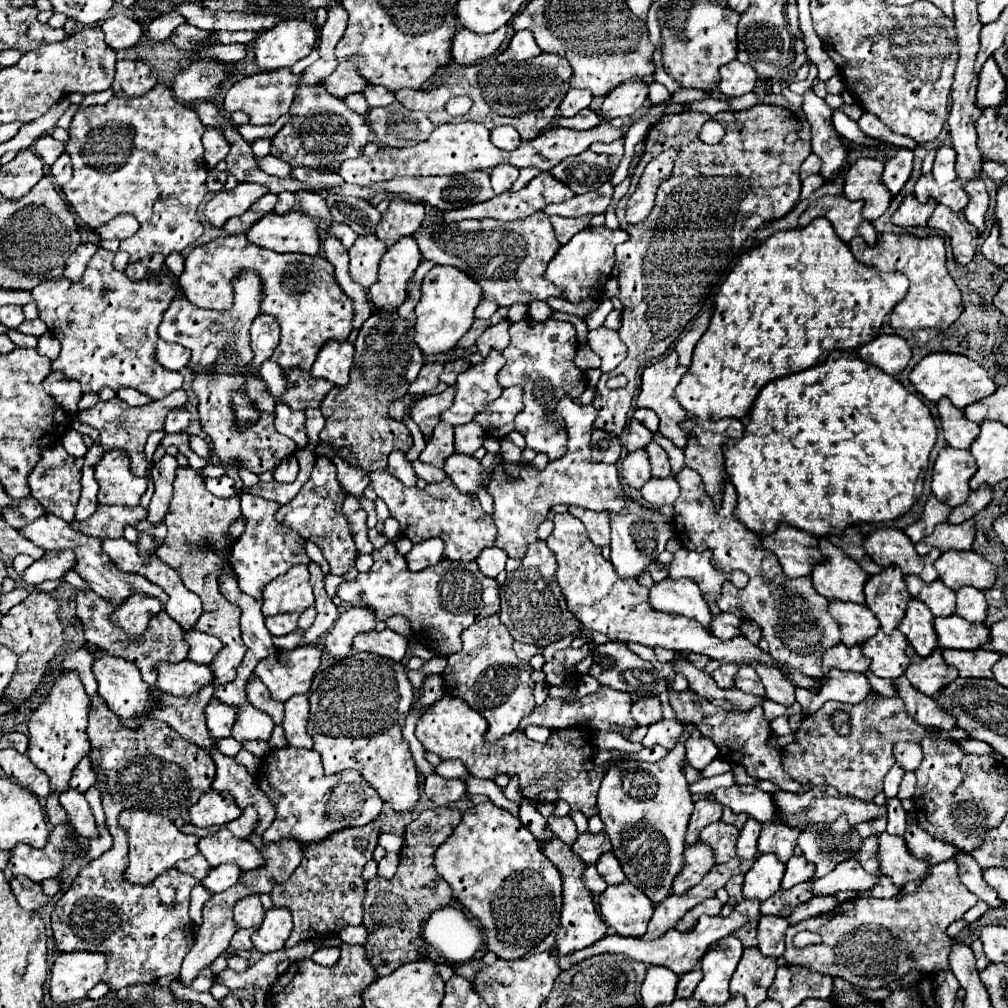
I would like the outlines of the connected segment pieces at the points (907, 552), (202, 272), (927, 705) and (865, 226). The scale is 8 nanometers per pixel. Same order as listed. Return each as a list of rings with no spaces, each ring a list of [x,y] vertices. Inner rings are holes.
[[[882,528],[872,532],[864,540],[864,550],[882,568],[888,568],[892,564],[902,568],[906,576],[916,574],[926,582],[938,580],[934,562],[938,560],[942,550],[932,550],[928,556],[920,556],[916,554],[912,540],[902,530]]]
[[[232,234],[224,238],[216,238],[206,246],[194,248],[186,256],[186,268],[180,276],[180,288],[188,296],[192,304],[198,308],[210,310],[226,310],[232,304],[232,288],[230,280],[242,270],[258,270],[262,276],[264,300],[262,312],[272,314],[280,328],[282,338],[272,358],[282,368],[312,368],[320,348],[328,340],[346,340],[352,332],[354,306],[350,296],[338,288],[334,278],[334,268],[322,256],[298,256],[298,254],[278,254],[266,252],[246,240],[244,234]]]
[[[900,676],[896,680],[896,692],[898,696],[906,702],[906,710],[910,712],[910,716],[926,726],[926,728],[940,728],[940,730],[952,730],[956,726],[954,716],[950,716],[948,712],[944,712],[936,700],[932,700],[930,696],[918,692],[910,680],[906,676]]]
[[[832,196],[832,206],[824,206],[822,202],[812,204],[800,216],[800,228],[808,226],[814,218],[826,218],[832,222],[836,234],[842,242],[850,242],[854,236],[864,238],[866,244],[874,246],[878,236],[874,226],[862,218],[862,202],[850,202],[846,196]]]

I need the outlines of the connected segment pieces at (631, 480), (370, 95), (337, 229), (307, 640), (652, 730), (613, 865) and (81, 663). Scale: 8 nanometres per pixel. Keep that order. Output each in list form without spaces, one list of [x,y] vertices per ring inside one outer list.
[[[636,450],[626,454],[626,458],[622,460],[622,478],[628,486],[636,490],[640,490],[644,482],[650,480],[650,464],[646,450]]]
[[[366,86],[364,96],[370,108],[387,106],[396,101],[394,92],[386,92],[386,88],[378,88],[378,86]]]
[[[332,224],[330,226],[330,232],[332,232],[332,236],[338,236],[338,240],[342,240],[342,244],[346,246],[346,248],[350,248],[352,244],[354,244],[354,240],[358,238],[358,234],[348,226],[348,224]]]
[[[310,562],[308,572],[310,572],[310,582],[312,582],[312,588],[314,588],[314,596],[316,596],[314,606],[318,610],[318,616],[316,616],[314,624],[304,632],[304,644],[316,644],[316,640],[332,628],[334,620],[338,618],[338,612],[336,612],[336,606],[332,604],[332,600],[328,598],[328,594],[324,590],[324,578],[322,578],[320,566],[316,562]]]
[[[662,718],[660,722],[654,722],[648,728],[648,734],[642,740],[642,744],[644,746],[660,744],[666,750],[672,750],[678,744],[678,738],[684,734],[684,730],[686,730],[686,724],[684,722],[680,722],[680,720],[664,720]]]
[[[612,852],[602,854],[602,860],[598,860],[596,868],[598,868],[598,874],[606,880],[606,884],[622,884],[626,880],[622,866],[618,864],[618,860]]]
[[[82,646],[82,648],[74,650],[74,652],[70,652],[70,654],[66,656],[66,660],[64,660],[64,668],[66,668],[66,670],[78,670],[80,680],[82,680],[82,684],[86,686],[86,692],[90,694],[90,698],[96,694],[96,688],[98,688],[98,682],[96,682],[96,678],[94,678],[94,674],[92,674],[92,664],[94,664],[94,660],[96,660],[98,656],[104,656],[104,654],[106,654],[104,648],[98,648],[98,646],[94,646],[94,648],[96,648],[96,650],[90,652],[90,648]]]

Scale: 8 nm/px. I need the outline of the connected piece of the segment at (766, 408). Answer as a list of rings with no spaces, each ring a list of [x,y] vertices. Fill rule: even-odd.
[[[834,350],[828,354],[826,362],[766,384],[752,406],[742,440],[730,440],[730,444],[726,444],[726,448],[724,448],[726,472],[738,494],[738,506],[736,506],[734,514],[738,520],[742,520],[742,524],[746,524],[752,532],[756,532],[760,536],[770,536],[774,530],[778,530],[780,524],[790,524],[816,538],[826,538],[826,536],[842,538],[844,530],[852,524],[894,520],[894,518],[910,512],[910,508],[918,502],[918,498],[922,494],[922,484],[926,478],[930,452],[936,444],[936,434],[938,434],[938,430],[936,430],[934,418],[932,418],[930,410],[926,408],[926,404],[916,394],[908,392],[894,376],[882,372],[878,366],[862,362],[854,352]]]

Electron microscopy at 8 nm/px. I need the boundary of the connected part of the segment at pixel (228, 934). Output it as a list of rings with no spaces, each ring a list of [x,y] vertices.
[[[236,884],[236,886],[232,886],[232,888],[228,888],[226,892],[222,892],[222,894],[212,894],[212,898],[204,904],[204,910],[202,910],[202,914],[204,914],[204,924],[200,926],[200,930],[198,930],[198,934],[196,934],[196,942],[194,942],[194,948],[188,952],[188,956],[186,956],[186,960],[182,962],[182,970],[180,970],[180,976],[182,976],[182,980],[186,982],[186,984],[192,984],[192,980],[196,978],[196,974],[202,970],[202,968],[206,968],[206,966],[210,966],[228,946],[230,946],[230,940],[232,940],[232,908],[234,908],[234,904],[238,902],[238,900],[242,900],[244,896],[248,896],[253,894],[253,891],[250,888],[246,888],[246,884]]]

